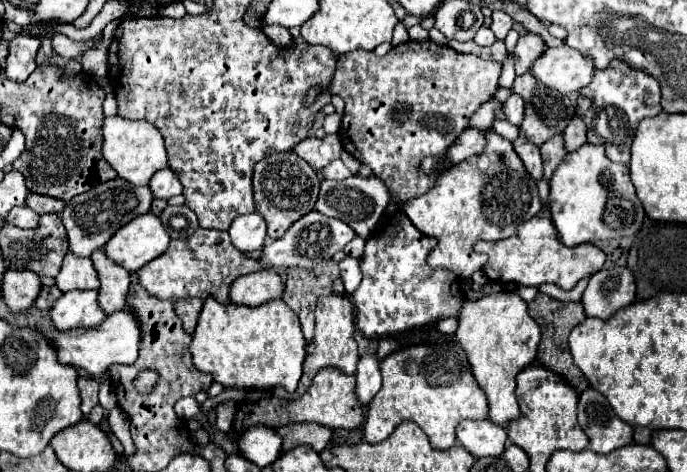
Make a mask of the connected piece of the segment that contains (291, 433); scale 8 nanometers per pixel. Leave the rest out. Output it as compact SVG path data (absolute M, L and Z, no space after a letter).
M305 422L305 424L289 424L277 430L277 434L283 438L283 446L281 452L289 452L295 446L301 444L309 444L313 446L317 452L325 450L329 440L331 440L331 430L321 426L321 424L313 424L313 422Z

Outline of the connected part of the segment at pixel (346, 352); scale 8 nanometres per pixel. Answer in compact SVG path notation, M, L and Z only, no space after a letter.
M335 294L321 296L317 300L315 320L317 320L317 324L315 324L315 338L313 338L313 342L307 348L307 358L303 362L303 376L299 380L297 390L293 394L285 394L285 398L297 400L299 396L303 396L307 392L313 376L321 368L333 366L333 368L343 370L345 374L355 374L359 352L357 352L357 342L353 338L353 334L355 334L355 318L353 318L353 304L351 304L351 300L347 296L335 296Z

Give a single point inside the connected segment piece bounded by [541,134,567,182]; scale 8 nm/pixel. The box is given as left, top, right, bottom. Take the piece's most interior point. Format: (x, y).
(553, 150)

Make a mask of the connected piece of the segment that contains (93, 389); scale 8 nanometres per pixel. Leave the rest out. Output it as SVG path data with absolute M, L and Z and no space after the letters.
M85 374L85 376L79 376L79 390L81 390L81 400L83 400L81 410L85 416L89 416L89 412L99 404L99 400L97 400L99 384L89 374Z

